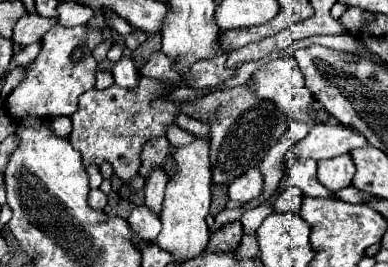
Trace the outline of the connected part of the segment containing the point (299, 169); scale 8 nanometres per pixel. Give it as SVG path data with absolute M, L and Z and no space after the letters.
M296 163L290 169L290 183L300 187L304 195L308 197L322 197L322 199L336 199L332 191L322 187L316 179L316 163Z

